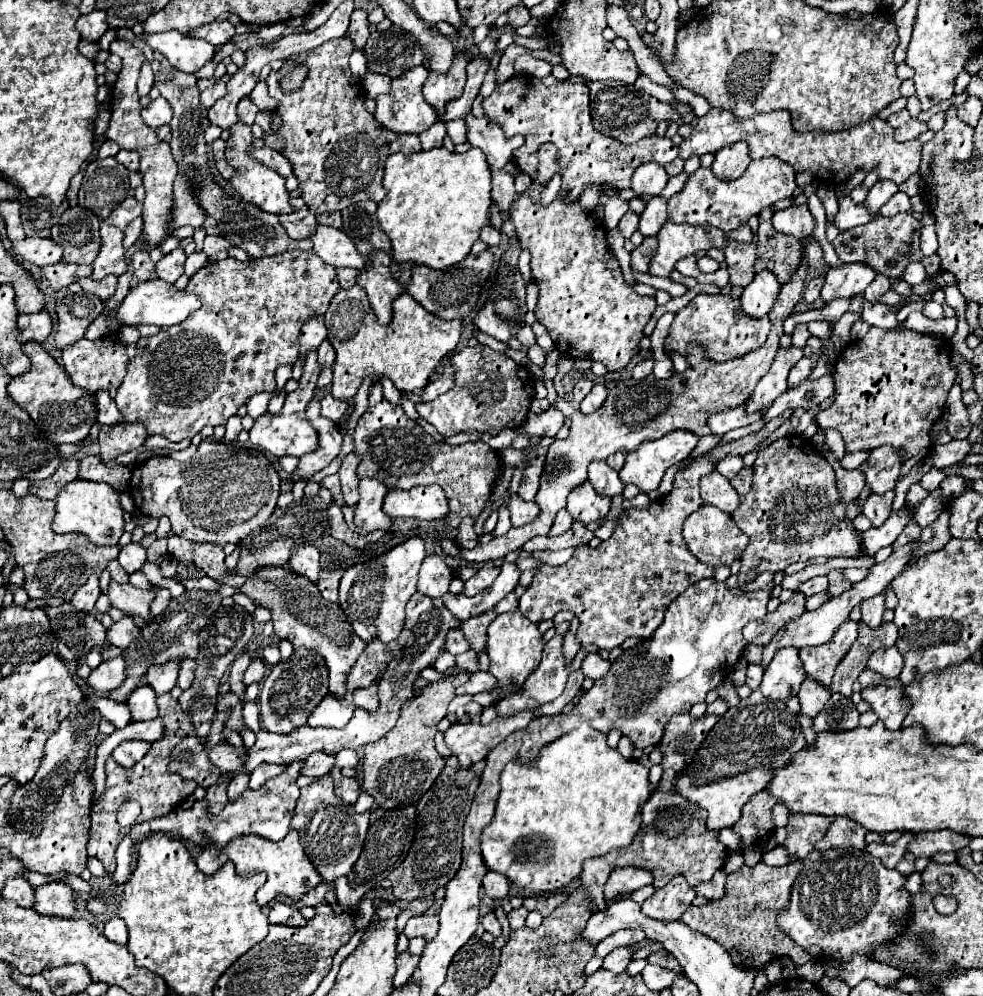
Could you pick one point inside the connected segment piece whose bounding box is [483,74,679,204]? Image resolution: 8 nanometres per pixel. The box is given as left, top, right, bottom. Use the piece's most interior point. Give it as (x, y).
(545, 109)

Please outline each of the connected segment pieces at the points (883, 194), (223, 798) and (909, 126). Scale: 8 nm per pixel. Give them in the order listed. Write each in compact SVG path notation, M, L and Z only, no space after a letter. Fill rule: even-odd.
M885 180L885 182L877 182L871 190L869 190L869 194L867 194L867 200L863 202L863 206L871 212L871 216L877 216L877 210L897 192L899 188L897 188L897 184L891 184L889 180Z
M221 776L217 784L213 784L209 790L207 790L207 796L205 796L205 802L207 802L207 812L209 814L217 814L219 810L225 808L227 804L227 784L229 784L229 776Z
M911 118L907 124L903 124L903 126L899 126L897 130L895 130L895 140L897 142L907 142L907 140L915 140L921 132L925 132L927 130L927 122L921 122L921 120L917 120L917 118Z

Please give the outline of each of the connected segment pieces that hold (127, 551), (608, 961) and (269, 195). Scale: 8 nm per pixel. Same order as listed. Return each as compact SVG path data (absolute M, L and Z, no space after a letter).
M129 542L129 544L125 544L125 546L119 548L117 562L125 568L127 574L131 574L135 570L141 570L141 566L143 566L145 560L147 560L145 548L139 546L139 544L135 544L135 542Z
M625 946L623 948L615 948L611 954L605 956L601 968L609 970L613 974L619 974L619 972L623 972L627 968L629 960L631 960L631 950L629 948L625 948Z
M235 122L231 128L229 128L231 136L227 138L227 150L225 150L225 158L227 162L235 168L235 178L231 180L231 186L243 196L243 200L249 200L251 204L263 208L265 212L273 212L273 214L287 214L287 212L293 212L291 204L289 204L289 192L285 188L285 178L279 176L277 172L269 170L263 162L255 160L251 156L253 152L253 134L251 134L251 128L243 122Z

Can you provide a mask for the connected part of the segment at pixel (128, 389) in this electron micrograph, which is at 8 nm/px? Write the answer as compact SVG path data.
M283 252L283 254L275 254L275 256L261 256L261 258L253 258L249 262L239 262L235 258L225 258L219 262L207 262L207 266L203 266L199 272L195 272L185 288L185 292L193 292L195 296L199 296L201 300L201 308L187 316L181 324L175 326L167 326L161 328L161 332L157 336L151 338L139 338L137 342L137 350L139 354L133 356L127 364L127 374L117 390L115 396L115 404L119 408L119 412L123 414L125 422L141 422L147 428L149 436L165 436L169 442L181 442L185 438L193 438L203 426L211 424L211 426L219 426L225 424L229 416L237 414L237 408L241 404L245 404L253 394L257 392L273 392L275 390L275 370L283 364L295 364L297 354L299 354L299 334L301 334L301 326L315 318L315 316L323 316L329 308L331 298L335 296L335 292L339 290L339 280L337 280L337 272L335 268L331 268L329 264L323 264L315 252Z

